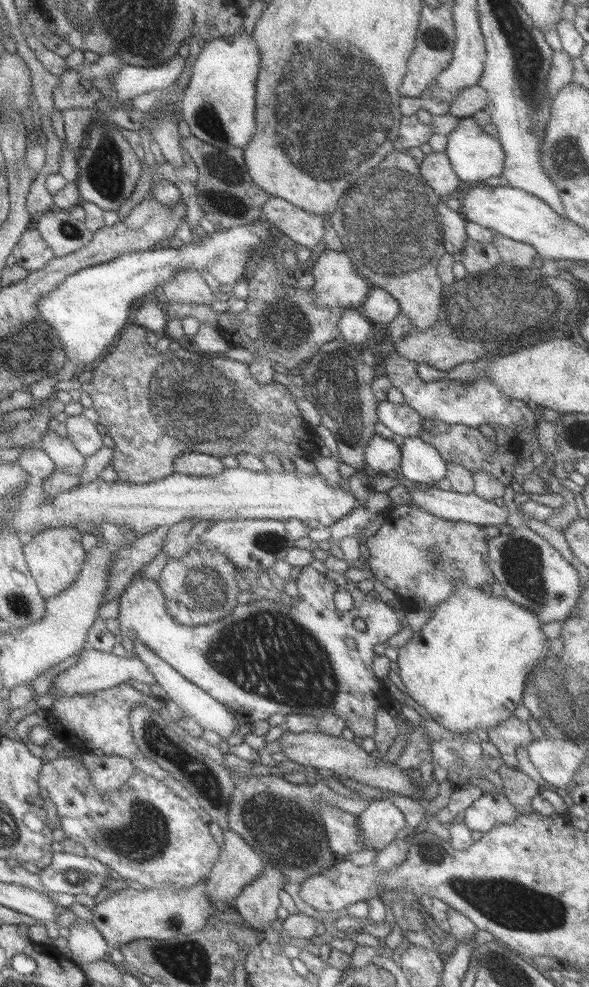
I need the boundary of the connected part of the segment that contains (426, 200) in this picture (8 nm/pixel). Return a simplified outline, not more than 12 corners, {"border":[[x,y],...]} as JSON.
{"border":[[389,152],[331,226],[417,329],[436,322],[445,254],[418,161]]}

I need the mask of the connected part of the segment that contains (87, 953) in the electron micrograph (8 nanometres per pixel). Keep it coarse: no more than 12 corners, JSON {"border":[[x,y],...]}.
{"border":[[84,919],[69,928],[67,950],[82,963],[108,958],[111,948]]}

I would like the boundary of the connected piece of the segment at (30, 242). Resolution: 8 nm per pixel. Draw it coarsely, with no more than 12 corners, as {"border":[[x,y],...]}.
{"border":[[36,229],[25,231],[12,250],[16,264],[38,271],[53,260]]}

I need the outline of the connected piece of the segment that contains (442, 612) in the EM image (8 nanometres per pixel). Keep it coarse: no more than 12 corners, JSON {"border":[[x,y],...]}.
{"border":[[455,591],[398,648],[450,735],[494,729],[547,655],[542,622]]}

